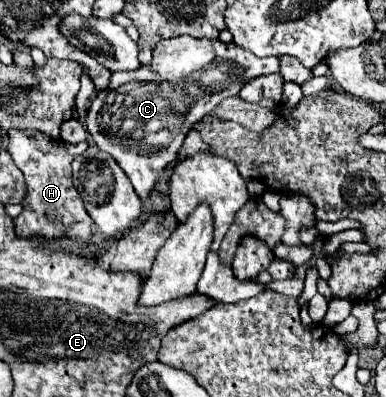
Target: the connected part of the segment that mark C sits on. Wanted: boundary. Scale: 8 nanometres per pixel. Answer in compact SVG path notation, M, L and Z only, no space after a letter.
M177 36L169 40L161 40L153 50L153 62L147 66L139 66L137 70L129 72L113 72L109 86L95 94L91 106L87 110L87 130L97 146L111 154L123 172L129 176L135 192L141 200L149 198L149 192L165 174L167 166L177 162L177 152L193 128L193 124L201 122L221 100L237 96L241 86L261 74L277 72L279 60L273 56L257 58L249 50L239 48L237 44L229 42L223 44L221 40L197 40L191 36Z

